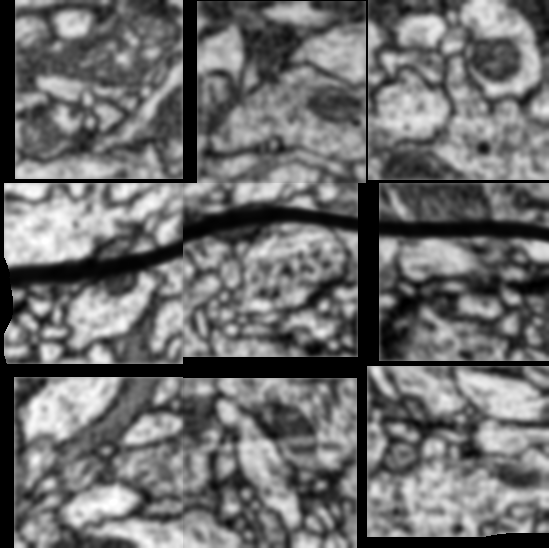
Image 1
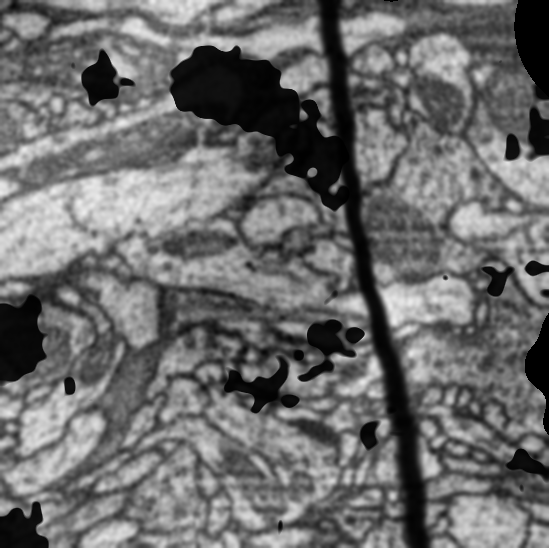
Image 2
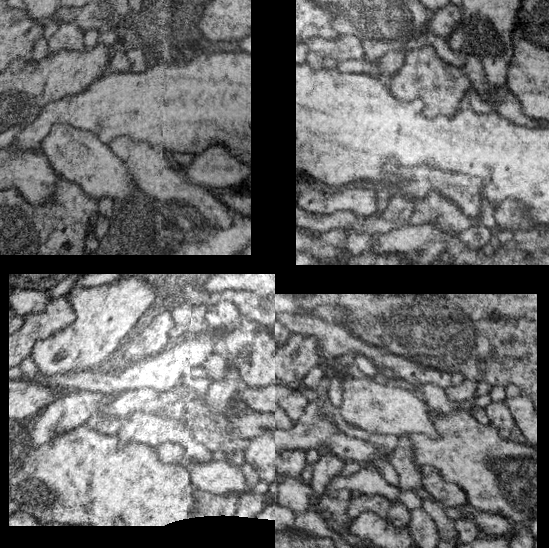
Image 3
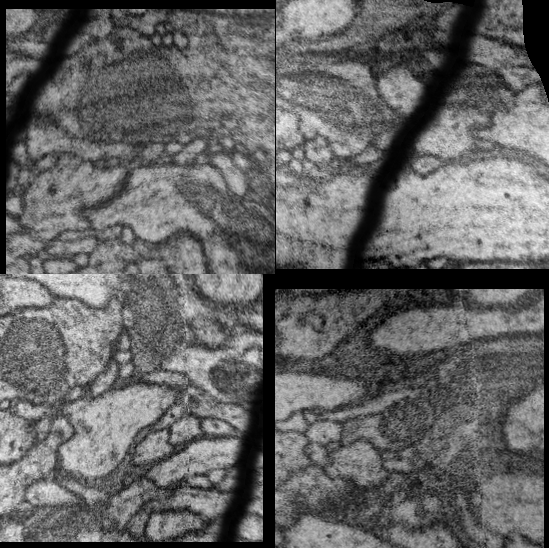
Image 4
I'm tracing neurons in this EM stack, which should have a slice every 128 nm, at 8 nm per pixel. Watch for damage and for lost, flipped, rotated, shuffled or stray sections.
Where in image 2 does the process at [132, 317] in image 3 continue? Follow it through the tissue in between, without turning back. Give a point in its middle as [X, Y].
[54, 464]

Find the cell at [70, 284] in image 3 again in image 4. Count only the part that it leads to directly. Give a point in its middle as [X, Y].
[109, 378]

